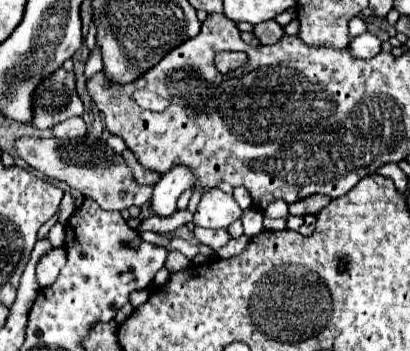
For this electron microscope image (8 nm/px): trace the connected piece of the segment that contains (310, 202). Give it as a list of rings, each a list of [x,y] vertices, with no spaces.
[[[316,194],[316,196],[306,196],[304,200],[298,200],[296,204],[290,206],[290,214],[294,214],[294,216],[316,214],[316,212],[320,212],[324,206],[328,206],[328,202],[330,202],[328,196],[320,196],[320,194]]]

